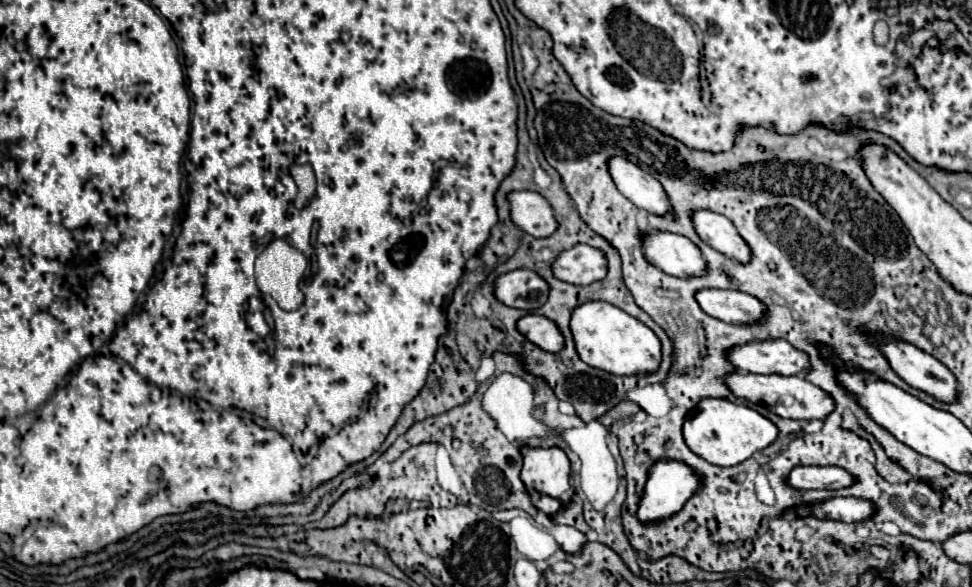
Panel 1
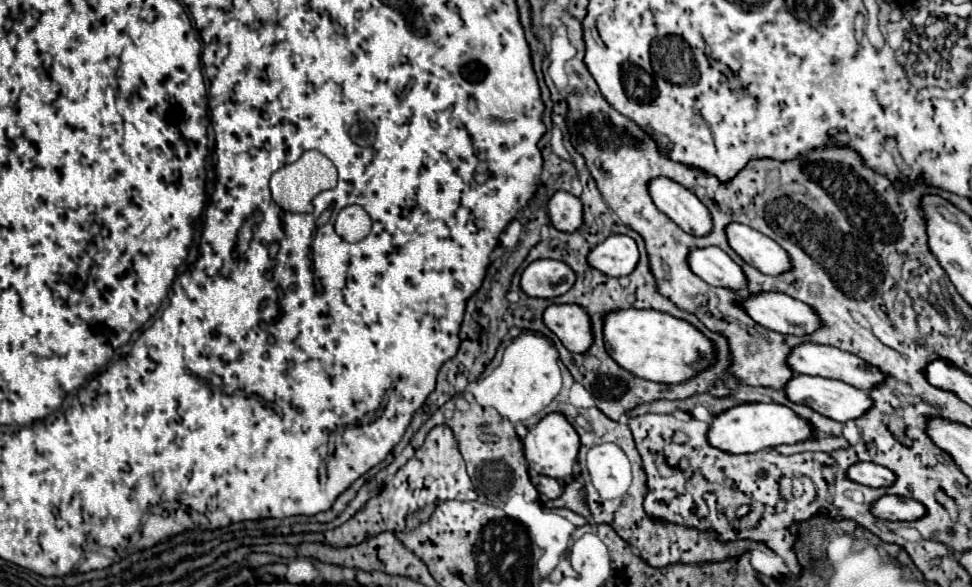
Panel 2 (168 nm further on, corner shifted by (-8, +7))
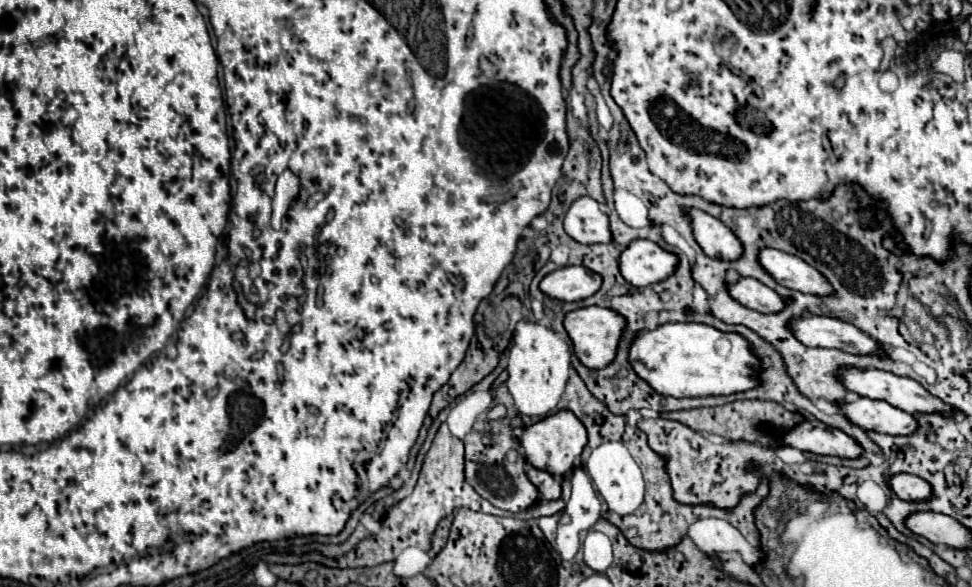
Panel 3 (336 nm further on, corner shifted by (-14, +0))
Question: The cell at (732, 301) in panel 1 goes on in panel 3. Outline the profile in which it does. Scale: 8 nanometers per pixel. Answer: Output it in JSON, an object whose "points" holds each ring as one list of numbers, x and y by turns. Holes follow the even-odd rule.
{"points":[[798,316,788,322,790,332,804,346,838,348,852,354,880,354,880,346,874,338,858,330,856,326,830,318,830,316]]}

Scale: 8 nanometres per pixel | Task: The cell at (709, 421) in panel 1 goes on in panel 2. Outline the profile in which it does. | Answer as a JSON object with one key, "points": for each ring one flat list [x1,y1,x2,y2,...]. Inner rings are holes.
{"points":[[742,403,736,405,718,417,714,417,712,427,708,431,710,445,728,451,728,453,754,453,766,447,776,447,782,443,798,443,806,439,814,439,818,431,798,417,790,407,776,403]]}

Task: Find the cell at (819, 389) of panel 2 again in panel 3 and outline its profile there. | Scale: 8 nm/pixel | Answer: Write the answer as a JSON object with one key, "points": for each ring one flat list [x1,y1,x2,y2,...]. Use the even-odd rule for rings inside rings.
{"points":[[858,398,854,402,840,402,834,406,846,416,846,420,866,432,874,430,884,434,912,434,916,430,916,420,912,414,882,400]]}

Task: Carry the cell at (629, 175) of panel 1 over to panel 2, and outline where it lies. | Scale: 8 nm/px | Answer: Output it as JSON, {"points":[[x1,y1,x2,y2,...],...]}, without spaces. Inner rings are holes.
{"points":[[658,177,650,181,650,195,654,205,686,233,708,235,712,231,710,211,696,199,696,195,692,195,692,191,666,177]]}

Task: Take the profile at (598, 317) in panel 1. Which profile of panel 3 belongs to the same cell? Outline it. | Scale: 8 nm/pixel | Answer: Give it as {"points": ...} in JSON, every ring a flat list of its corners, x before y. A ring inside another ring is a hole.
{"points":[[668,322,654,330,640,330,628,354,634,372,658,394,674,398,718,396,750,390,758,384,758,360,740,334,724,334,706,324]]}

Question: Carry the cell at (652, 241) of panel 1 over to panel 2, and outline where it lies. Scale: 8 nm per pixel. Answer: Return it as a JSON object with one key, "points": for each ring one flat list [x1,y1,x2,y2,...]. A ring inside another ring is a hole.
{"points":[[718,247,690,251,688,265,700,279,714,287,726,287,732,291,742,291,748,287,744,271]]}

